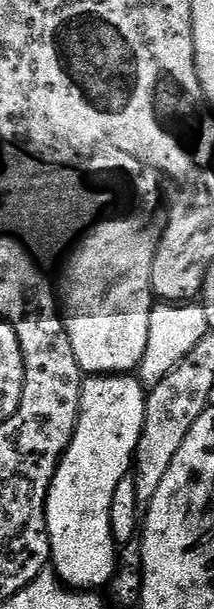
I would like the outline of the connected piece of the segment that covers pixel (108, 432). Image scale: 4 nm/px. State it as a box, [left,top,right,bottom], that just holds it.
[46,374,147,592]

